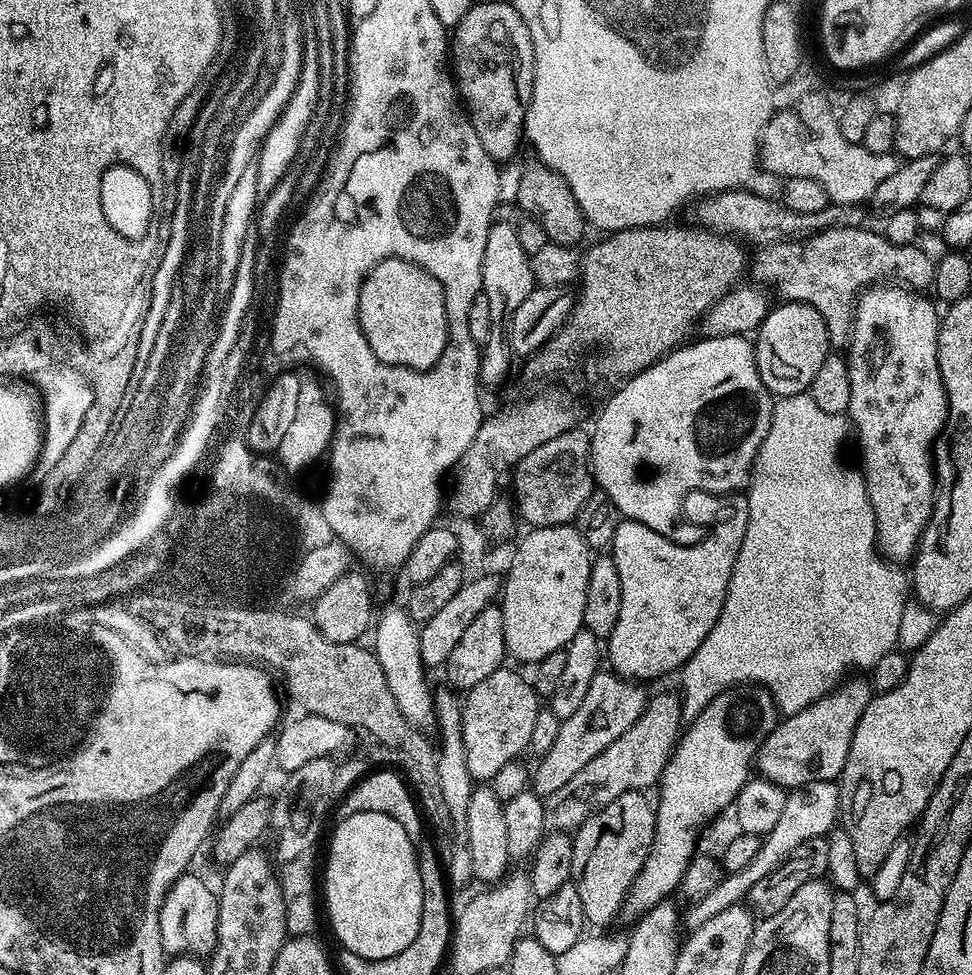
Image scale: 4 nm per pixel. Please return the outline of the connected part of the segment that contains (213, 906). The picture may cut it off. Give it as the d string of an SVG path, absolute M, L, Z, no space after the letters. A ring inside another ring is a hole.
M185 874L176 879L160 907L162 946L172 958L185 954L193 958L208 958L216 951L220 901L213 889L211 892L198 877L192 875Z

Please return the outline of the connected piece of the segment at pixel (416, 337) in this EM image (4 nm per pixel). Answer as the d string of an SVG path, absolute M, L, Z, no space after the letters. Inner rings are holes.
M384 259L371 269L360 288L357 308L364 337L380 361L428 371L448 344L444 288L428 271L402 259Z

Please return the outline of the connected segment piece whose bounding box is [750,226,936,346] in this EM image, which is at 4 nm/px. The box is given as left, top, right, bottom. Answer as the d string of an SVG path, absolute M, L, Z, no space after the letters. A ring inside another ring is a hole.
M861 226L858 228L831 228L825 232L811 233L803 237L803 239L785 238L765 248L768 249L766 249L765 252L761 254L760 261L758 261L757 264L753 266L753 268L751 265L750 276L752 272L754 279L761 280L761 282L756 281L761 285L776 284L777 290L780 291L782 295L784 295L783 299L785 301L814 306L814 310L818 310L818 314L822 314L822 322L826 322L828 338L833 345L847 345L852 334L852 314L856 310L856 298L860 295L861 292L864 291L865 288L871 288L872 285L881 282L899 282L901 285L907 286L913 290L928 290L932 287L934 282L934 274L936 273L936 265L934 263L933 257L928 257L927 254L924 253L922 249L920 249L920 246L917 246L916 244L891 244L883 234L881 234L879 231L871 232L871 230L868 229L868 226Z

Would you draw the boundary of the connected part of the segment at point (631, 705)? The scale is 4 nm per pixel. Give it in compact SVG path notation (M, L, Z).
M611 670L597 672L578 710L574 710L570 718L561 720L554 746L550 746L550 750L546 750L546 754L535 761L536 768L534 764L530 772L531 791L541 798L549 798L555 792L565 791L570 778L574 778L582 766L598 758L598 754L602 754L602 750L606 750L614 738L622 738L622 734L643 714L650 699L649 693L644 693L640 688L643 687L639 683L621 680Z

